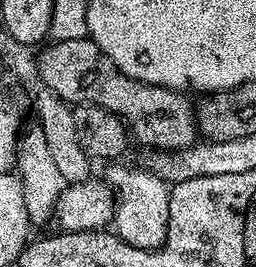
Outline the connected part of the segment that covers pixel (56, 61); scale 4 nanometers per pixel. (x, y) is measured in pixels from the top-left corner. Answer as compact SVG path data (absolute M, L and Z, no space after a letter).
M91 38L62 39L45 45L36 59L42 83L69 104L100 106L121 119L138 141L156 152L184 150L197 141L194 102L187 93L134 80L123 74Z

